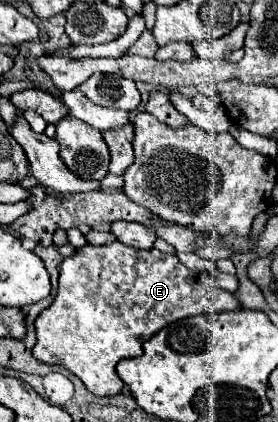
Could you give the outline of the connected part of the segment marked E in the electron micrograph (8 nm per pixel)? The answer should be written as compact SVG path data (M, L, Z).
M120 241L110 245L84 245L76 249L72 257L66 257L60 265L60 283L56 299L48 309L44 309L36 319L36 345L32 355L48 365L62 365L72 371L86 387L98 397L116 395L122 391L124 383L116 373L116 363L124 357L138 357L142 353L142 343L150 339L156 331L172 321L186 319L200 313L222 313L240 307L234 293L200 287L200 277L178 261L176 255L168 255L156 249L138 251Z

